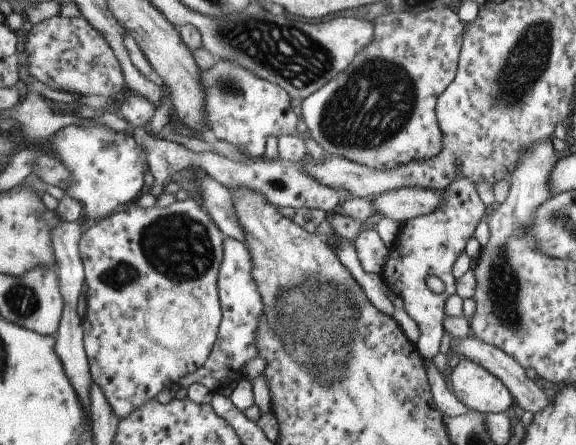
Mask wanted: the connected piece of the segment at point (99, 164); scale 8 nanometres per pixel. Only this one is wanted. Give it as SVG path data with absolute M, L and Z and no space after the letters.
M68 124L47 138L43 147L48 158L56 158L68 170L70 180L63 192L80 204L85 225L130 206L145 190L144 174L149 170L145 153L124 131L115 132L102 124Z

